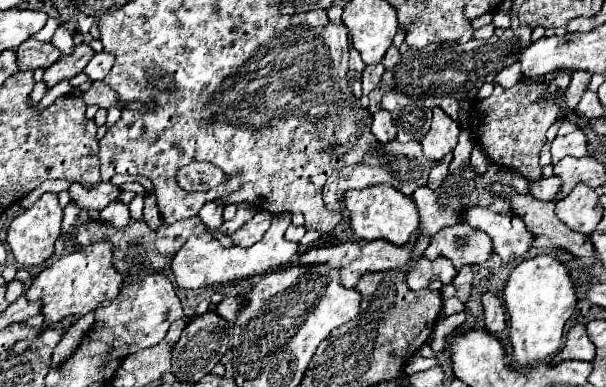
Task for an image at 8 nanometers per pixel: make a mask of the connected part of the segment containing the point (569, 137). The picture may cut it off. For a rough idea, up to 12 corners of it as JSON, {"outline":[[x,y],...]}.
{"outline":[[563,120],[551,142],[553,164],[565,156],[587,156],[579,124]]}

